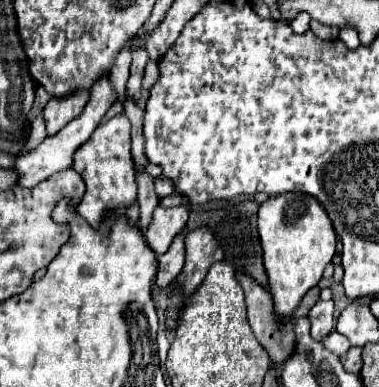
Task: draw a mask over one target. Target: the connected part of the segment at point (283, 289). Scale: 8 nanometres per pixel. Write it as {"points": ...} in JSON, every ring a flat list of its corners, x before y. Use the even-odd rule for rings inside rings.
{"points":[[286,192,260,204,258,234,264,252,264,268,278,316,290,318,302,296,320,282,324,268,336,252,336,232,318,200,304,192]]}

